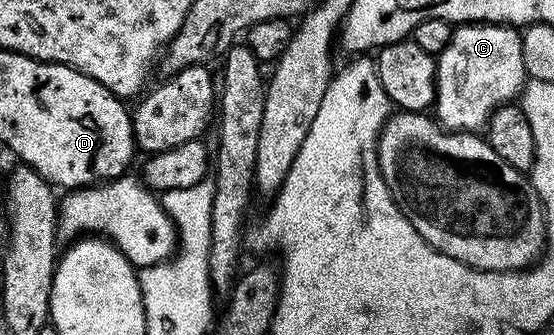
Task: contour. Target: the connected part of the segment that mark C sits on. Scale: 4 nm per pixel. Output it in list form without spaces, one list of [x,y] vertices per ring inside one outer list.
[[[469,22],[456,25],[452,29],[449,44],[437,55],[435,67],[433,114],[444,130],[482,131],[496,108],[514,103],[522,95],[524,85],[528,81],[525,60],[521,60],[522,39],[523,35],[516,27],[497,22]]]

